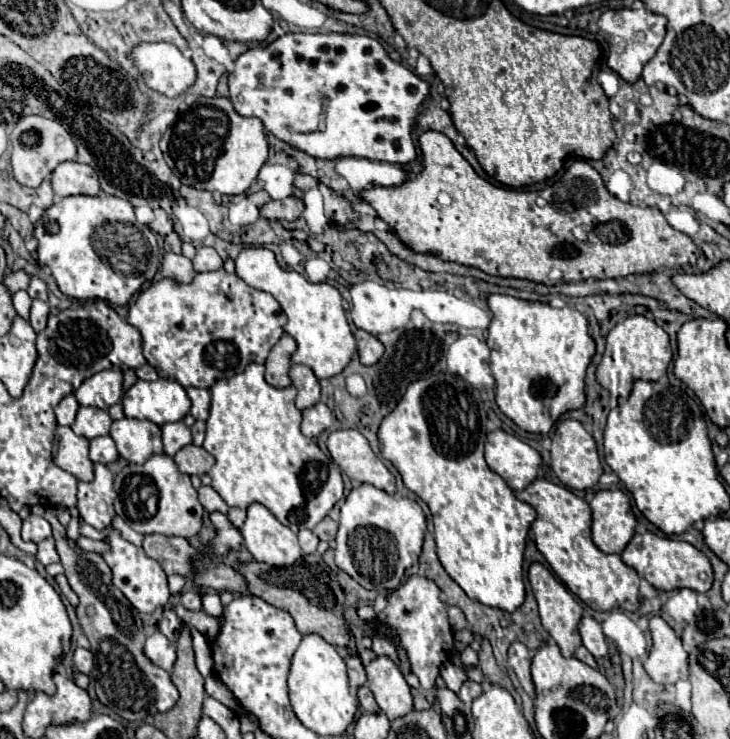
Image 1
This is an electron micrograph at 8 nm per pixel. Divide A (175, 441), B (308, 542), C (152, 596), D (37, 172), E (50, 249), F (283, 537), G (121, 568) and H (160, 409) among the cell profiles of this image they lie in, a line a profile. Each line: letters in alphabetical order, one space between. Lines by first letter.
A
B
C G
D
E
F
H

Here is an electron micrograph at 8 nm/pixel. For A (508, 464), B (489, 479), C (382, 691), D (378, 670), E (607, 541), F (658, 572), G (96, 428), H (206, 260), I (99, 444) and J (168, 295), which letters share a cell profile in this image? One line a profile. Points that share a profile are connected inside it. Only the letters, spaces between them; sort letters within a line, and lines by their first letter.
A
B
C D
E
F
G
H
I
J

